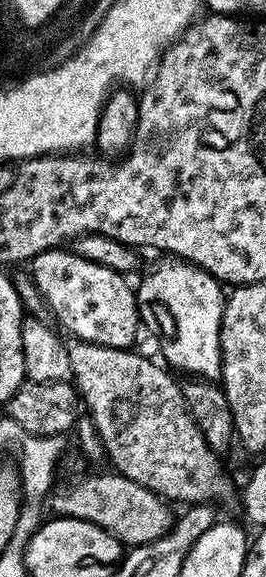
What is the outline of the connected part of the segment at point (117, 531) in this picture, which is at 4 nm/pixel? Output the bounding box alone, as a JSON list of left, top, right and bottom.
[46,473,174,548]

